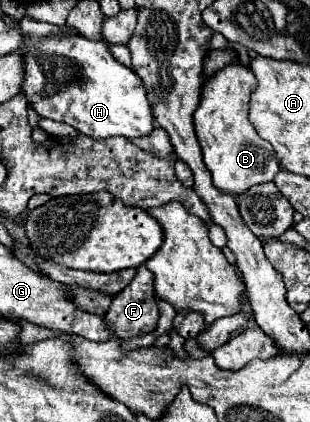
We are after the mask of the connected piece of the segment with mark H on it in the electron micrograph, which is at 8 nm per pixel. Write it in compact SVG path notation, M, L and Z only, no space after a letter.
M52 33L26 49L20 89L40 117L62 121L94 139L116 135L134 139L154 129L154 115L142 79L118 63L104 41L92 41L78 33L68 37Z

